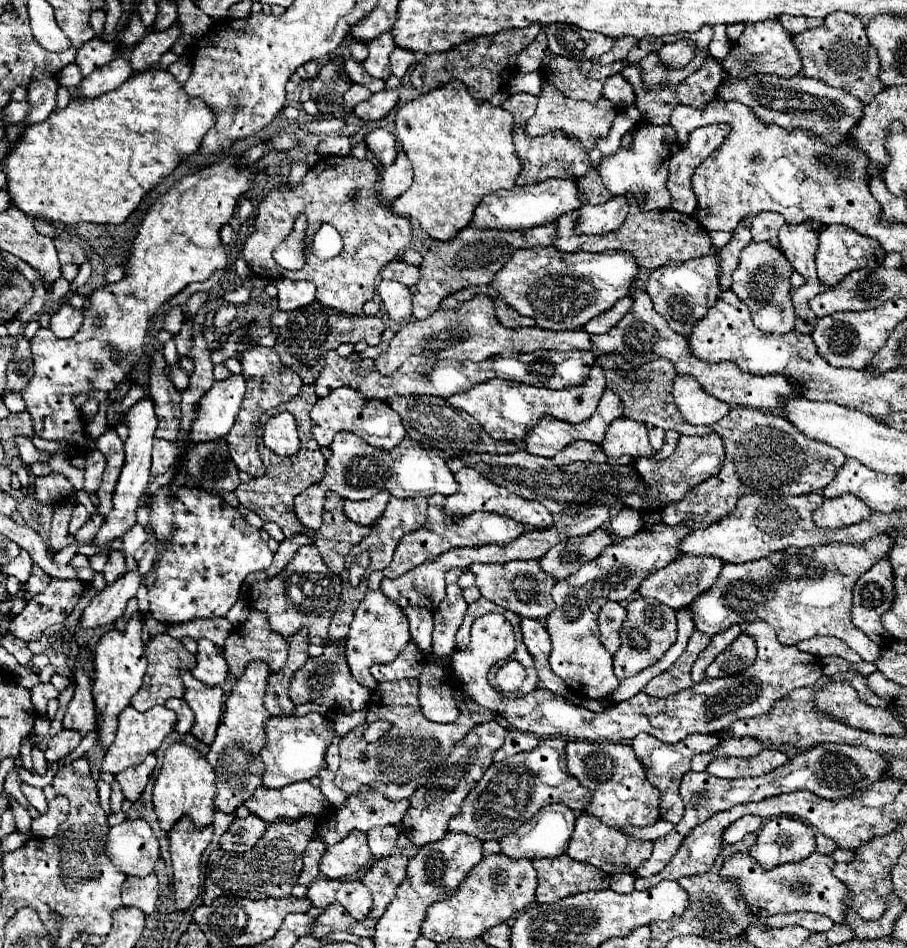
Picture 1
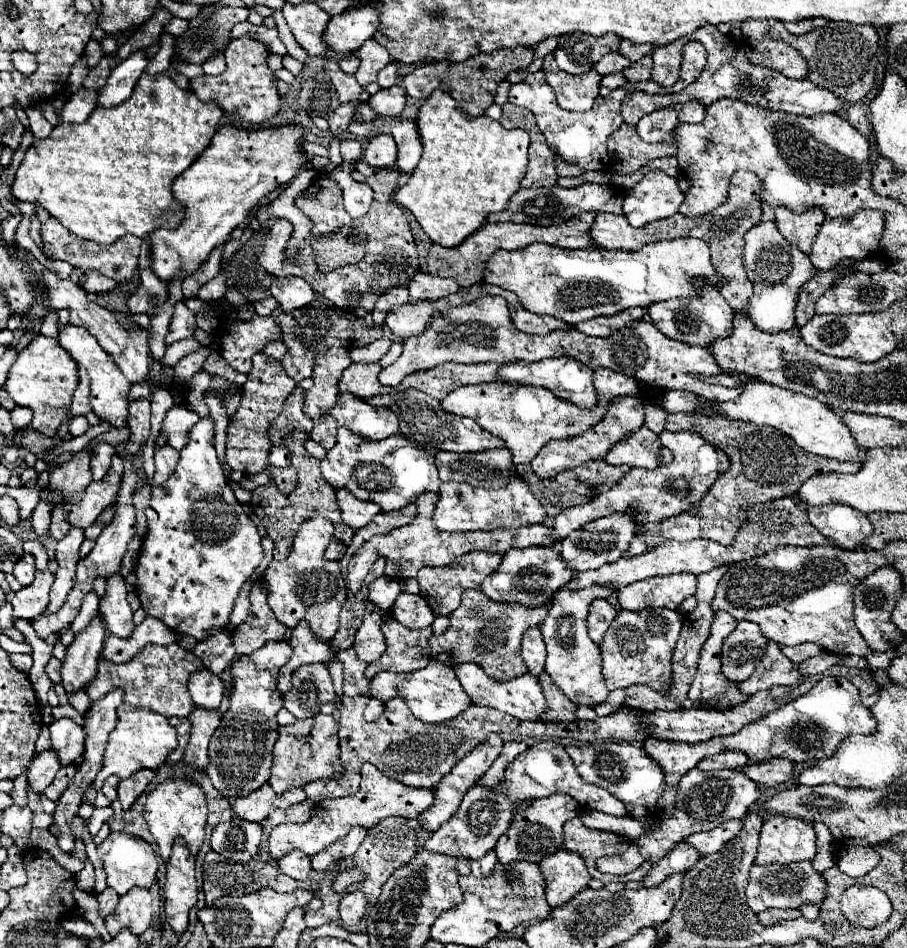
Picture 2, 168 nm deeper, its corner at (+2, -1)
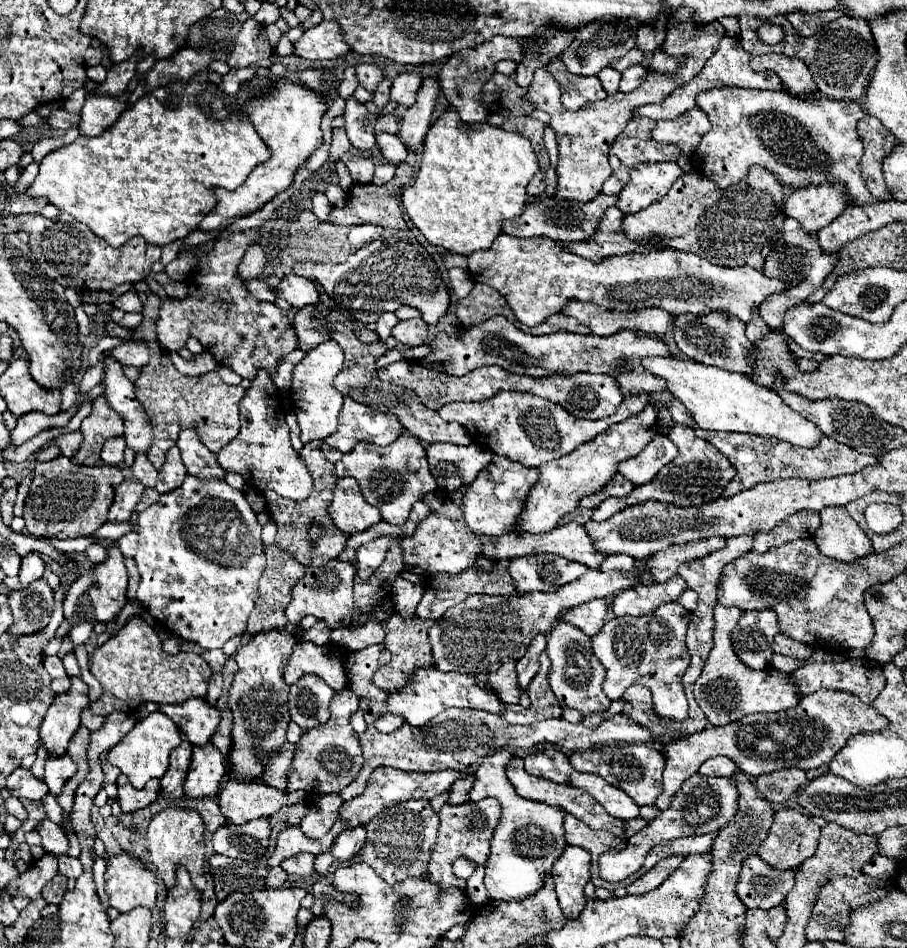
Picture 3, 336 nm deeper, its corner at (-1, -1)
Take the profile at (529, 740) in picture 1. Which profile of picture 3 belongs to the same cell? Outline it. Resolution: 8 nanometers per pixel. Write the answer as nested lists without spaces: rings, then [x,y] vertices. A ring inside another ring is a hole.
[[[506,749],[496,751],[482,759],[476,769],[476,783],[470,791],[470,801],[478,801],[484,797],[494,797],[502,805],[502,819],[492,837],[492,853],[486,861],[486,877],[484,885],[492,899],[502,901],[520,901],[542,887],[544,873],[550,873],[552,863],[564,853],[564,815],[562,807],[552,807],[548,803],[524,799],[512,787],[506,765],[514,759],[514,755]]]

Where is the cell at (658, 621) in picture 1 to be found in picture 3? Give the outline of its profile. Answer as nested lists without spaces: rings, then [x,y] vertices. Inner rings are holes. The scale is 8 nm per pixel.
[[[680,603],[660,605],[654,613],[642,617],[612,617],[592,637],[594,655],[606,667],[604,693],[608,699],[620,699],[622,691],[634,683],[646,685],[652,691],[654,705],[670,705],[670,701],[686,701],[682,689],[682,675],[690,663],[684,643],[690,623],[690,611]]]

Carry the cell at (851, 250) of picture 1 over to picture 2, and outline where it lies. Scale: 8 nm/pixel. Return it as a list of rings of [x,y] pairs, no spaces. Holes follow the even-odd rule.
[[[857,211],[853,217],[829,219],[821,225],[817,239],[813,241],[809,259],[817,269],[829,269],[847,257],[869,257],[879,249],[879,239],[883,235],[885,215],[883,211]]]

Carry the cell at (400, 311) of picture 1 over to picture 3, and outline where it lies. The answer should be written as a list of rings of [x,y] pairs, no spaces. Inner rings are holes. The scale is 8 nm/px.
[[[406,319],[392,329],[392,337],[396,337],[402,345],[424,345],[428,341],[428,325],[424,319]]]

